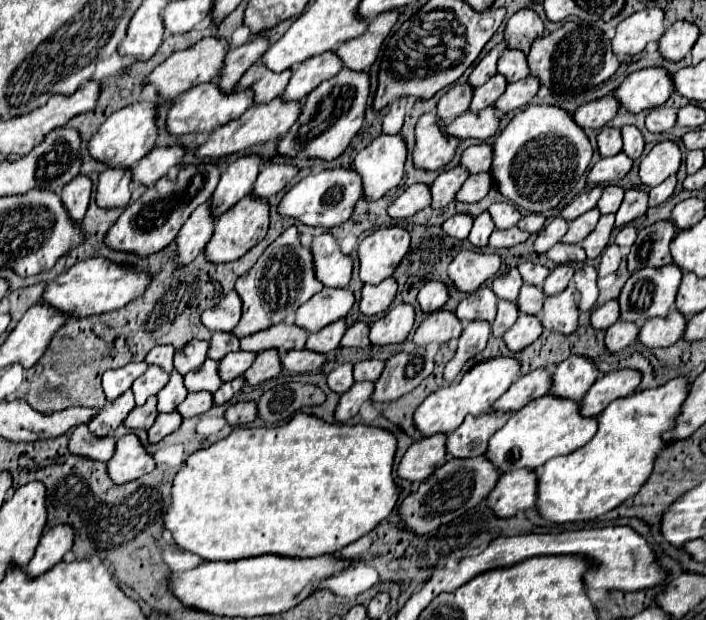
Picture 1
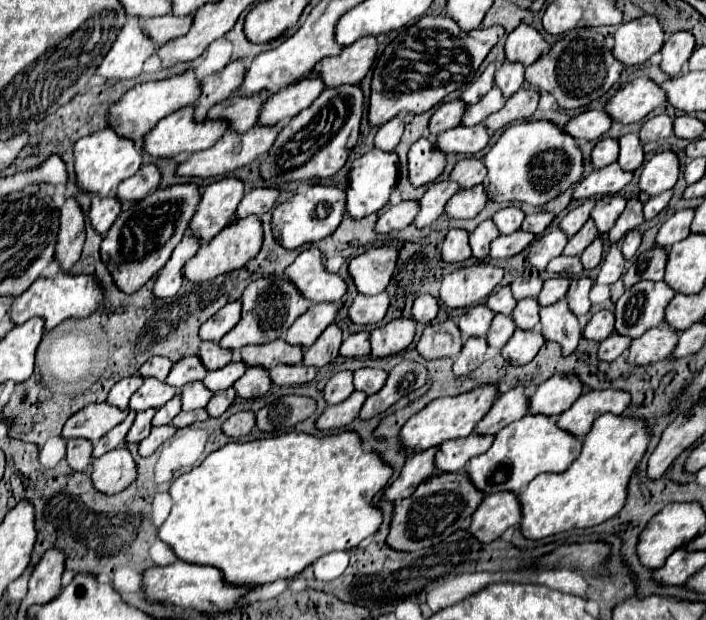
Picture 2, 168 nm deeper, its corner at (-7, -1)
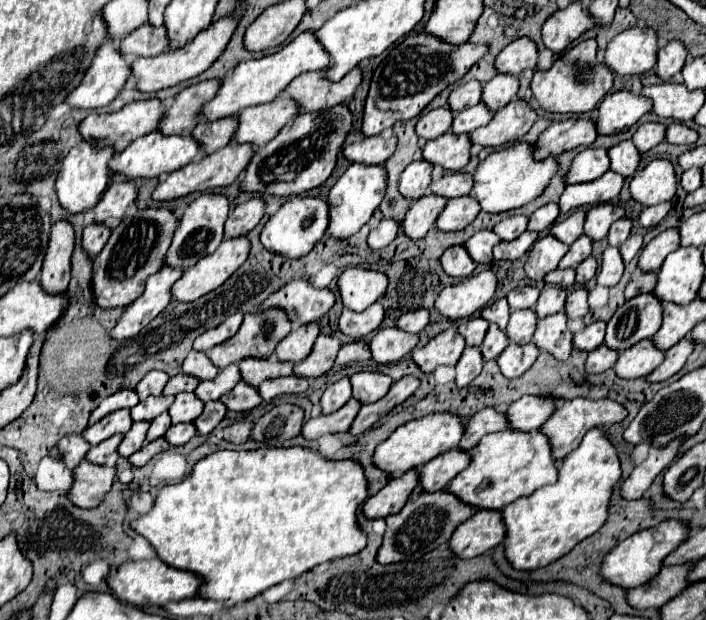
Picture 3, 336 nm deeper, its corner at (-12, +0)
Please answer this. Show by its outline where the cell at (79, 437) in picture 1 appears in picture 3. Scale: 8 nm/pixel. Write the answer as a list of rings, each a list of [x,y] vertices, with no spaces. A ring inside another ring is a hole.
[[[68,435],[68,437],[60,439],[60,443],[58,443],[58,449],[60,449],[68,469],[76,469],[76,465],[86,457],[90,447],[92,445],[82,435]]]

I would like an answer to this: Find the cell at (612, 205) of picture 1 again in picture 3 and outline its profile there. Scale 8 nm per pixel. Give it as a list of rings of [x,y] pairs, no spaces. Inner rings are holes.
[[[600,203],[594,205],[588,213],[586,213],[586,225],[584,225],[584,233],[588,233],[594,241],[604,239],[610,231],[610,225],[624,217],[624,207],[620,205],[612,205],[612,203]]]

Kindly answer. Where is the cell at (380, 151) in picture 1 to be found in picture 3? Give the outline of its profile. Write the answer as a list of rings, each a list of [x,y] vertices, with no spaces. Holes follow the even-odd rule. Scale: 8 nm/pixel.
[[[352,163],[344,175],[336,181],[336,185],[330,189],[328,203],[330,203],[330,225],[328,233],[336,239],[346,239],[360,231],[362,225],[368,223],[368,219],[374,215],[378,209],[380,201],[384,199],[384,189],[386,189],[386,173],[384,165],[356,165]]]

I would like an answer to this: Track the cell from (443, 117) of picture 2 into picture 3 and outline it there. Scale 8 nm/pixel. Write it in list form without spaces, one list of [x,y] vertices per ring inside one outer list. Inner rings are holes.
[[[448,107],[434,109],[434,111],[430,111],[430,113],[426,113],[424,117],[418,119],[416,133],[424,139],[436,139],[436,137],[444,135],[446,131],[450,131],[452,117],[454,117],[454,113]]]

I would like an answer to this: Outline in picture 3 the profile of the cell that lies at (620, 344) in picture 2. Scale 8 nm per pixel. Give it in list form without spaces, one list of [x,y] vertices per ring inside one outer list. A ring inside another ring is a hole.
[[[608,345],[596,347],[596,351],[590,351],[590,355],[588,355],[586,373],[602,373],[602,371],[614,367],[618,355],[620,353],[612,353],[612,349],[608,349]]]

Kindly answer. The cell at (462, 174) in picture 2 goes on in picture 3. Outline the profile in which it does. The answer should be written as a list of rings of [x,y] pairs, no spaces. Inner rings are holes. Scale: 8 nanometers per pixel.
[[[464,171],[446,173],[442,179],[438,179],[436,183],[430,185],[430,191],[436,195],[442,195],[446,199],[468,195],[472,191],[472,175],[464,173]]]

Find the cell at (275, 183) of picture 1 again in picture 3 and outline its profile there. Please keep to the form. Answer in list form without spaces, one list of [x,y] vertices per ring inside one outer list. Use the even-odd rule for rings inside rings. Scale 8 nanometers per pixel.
[[[252,197],[240,205],[236,205],[236,209],[228,215],[224,233],[226,237],[240,237],[244,233],[248,233],[250,229],[254,229],[260,219],[264,217],[264,207],[266,203],[260,197]]]

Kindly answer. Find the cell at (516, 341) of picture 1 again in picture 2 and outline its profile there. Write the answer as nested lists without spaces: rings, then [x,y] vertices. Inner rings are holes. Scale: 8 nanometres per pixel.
[[[515,330],[511,340],[503,346],[501,356],[513,366],[525,366],[537,356],[537,352],[543,344],[545,342],[543,342],[543,336],[539,332]]]

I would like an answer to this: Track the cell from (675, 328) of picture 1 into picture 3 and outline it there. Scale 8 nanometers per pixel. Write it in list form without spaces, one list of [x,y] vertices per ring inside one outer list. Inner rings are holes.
[[[652,339],[640,341],[640,345],[632,345],[632,349],[626,349],[620,353],[614,371],[618,377],[624,379],[636,379],[636,377],[646,377],[650,375],[660,361],[664,361],[666,351],[658,349]]]

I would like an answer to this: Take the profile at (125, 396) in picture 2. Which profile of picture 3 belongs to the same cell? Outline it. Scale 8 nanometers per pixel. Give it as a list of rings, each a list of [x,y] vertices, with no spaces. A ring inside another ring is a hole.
[[[120,389],[120,391],[116,391],[112,397],[104,399],[104,403],[92,411],[88,423],[96,423],[96,421],[100,421],[104,415],[108,415],[108,413],[112,413],[112,411],[116,411],[116,409],[124,409],[124,407],[130,409],[130,407],[134,407],[138,401],[140,401],[140,399],[138,399],[138,393],[136,393],[136,391],[132,391],[132,389]]]

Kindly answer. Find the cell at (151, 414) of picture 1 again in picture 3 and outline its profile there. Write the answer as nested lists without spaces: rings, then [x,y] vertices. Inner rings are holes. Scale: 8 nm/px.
[[[136,421],[134,425],[132,425],[132,429],[124,435],[124,441],[120,443],[120,447],[118,447],[118,453],[122,455],[122,457],[130,457],[132,453],[136,453],[144,443],[146,443],[146,433],[148,433],[148,427],[150,427],[150,423],[148,421]]]

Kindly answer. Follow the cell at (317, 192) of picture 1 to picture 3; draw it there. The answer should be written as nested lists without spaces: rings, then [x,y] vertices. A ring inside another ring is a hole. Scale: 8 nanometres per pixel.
[[[298,195],[298,197],[292,197],[290,201],[286,201],[268,219],[268,223],[264,225],[264,229],[260,233],[260,241],[272,253],[278,253],[278,255],[288,257],[288,259],[298,259],[298,257],[308,255],[312,251],[312,247],[324,237],[328,221],[330,221],[330,209],[328,209],[326,199]]]

